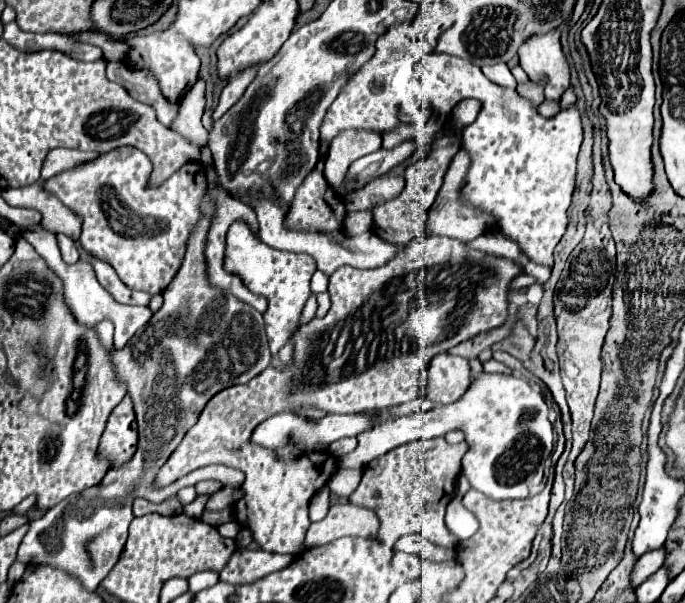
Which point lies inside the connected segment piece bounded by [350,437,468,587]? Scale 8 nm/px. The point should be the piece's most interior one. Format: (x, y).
(415, 482)

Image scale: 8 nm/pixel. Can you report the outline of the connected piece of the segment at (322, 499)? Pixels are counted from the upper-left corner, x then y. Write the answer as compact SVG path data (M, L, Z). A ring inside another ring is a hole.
M325 485L310 502L310 521L324 519L330 507L330 489Z

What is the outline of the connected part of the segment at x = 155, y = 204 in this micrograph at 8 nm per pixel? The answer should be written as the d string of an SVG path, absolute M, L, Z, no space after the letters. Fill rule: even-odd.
M120 147L100 155L100 159L96 161L78 165L48 179L46 191L54 193L66 207L74 209L84 219L80 245L88 255L104 259L104 263L112 265L118 277L126 283L126 287L154 295L162 293L168 287L168 283L174 279L184 261L186 241L192 233L192 227L200 219L198 205L202 191L206 189L206 171L200 163L188 163L158 187L150 185L150 173L152 163L142 151L134 147Z

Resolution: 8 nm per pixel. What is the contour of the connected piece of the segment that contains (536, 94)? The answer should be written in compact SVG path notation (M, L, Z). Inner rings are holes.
M528 81L524 85L518 85L518 93L524 95L526 99L530 99L534 105L540 105L542 99L544 99L544 95L542 95L542 83Z

